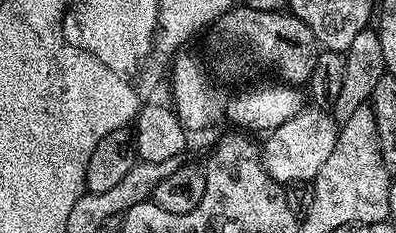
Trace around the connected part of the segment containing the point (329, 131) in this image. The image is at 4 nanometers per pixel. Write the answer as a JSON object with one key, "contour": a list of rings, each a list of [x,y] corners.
{"contour":[[[304,109],[297,113],[285,125],[270,132],[266,136],[267,144],[262,144],[261,158],[263,168],[281,184],[289,184],[293,181],[314,180],[315,174],[329,161],[329,153],[333,153],[337,124],[330,114],[323,111],[310,111]]]}

